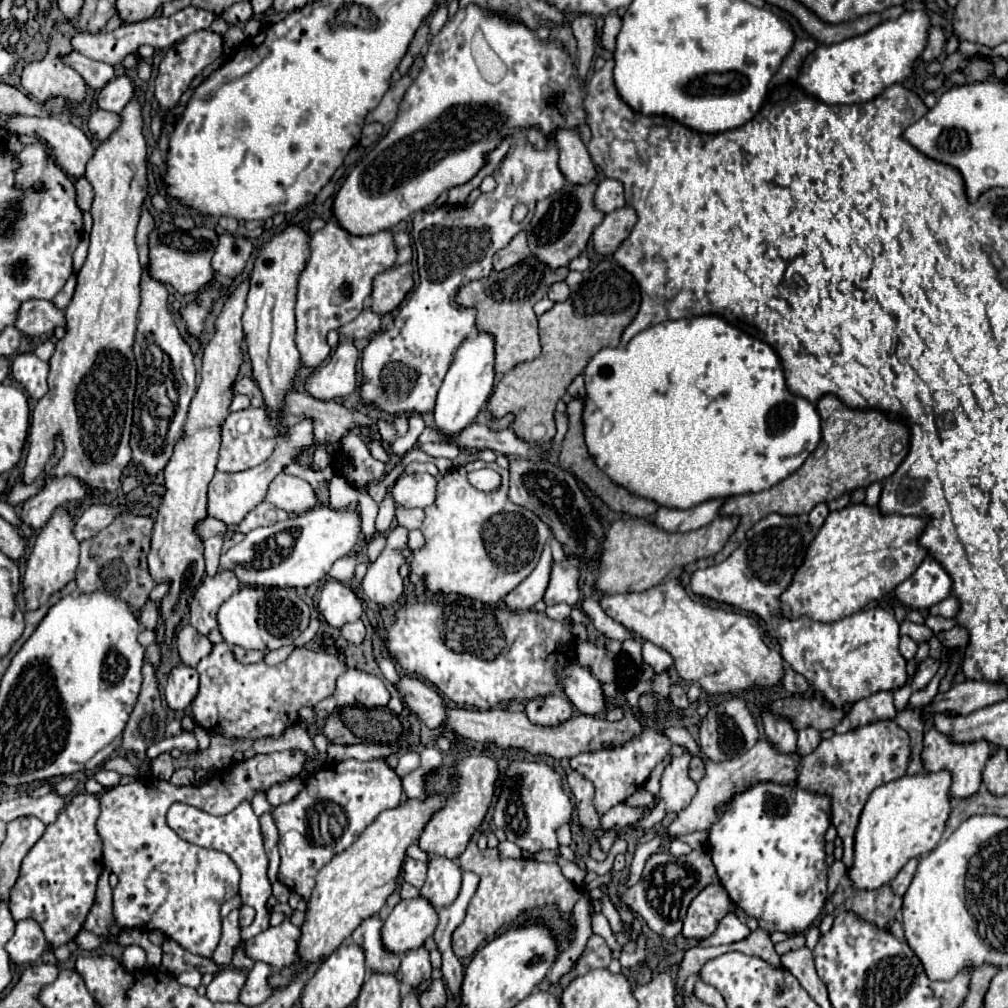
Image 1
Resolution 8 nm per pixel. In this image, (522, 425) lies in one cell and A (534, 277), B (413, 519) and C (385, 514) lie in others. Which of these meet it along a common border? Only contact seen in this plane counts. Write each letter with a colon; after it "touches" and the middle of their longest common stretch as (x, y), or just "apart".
A: touches (527, 360)
B: apart
C: apart

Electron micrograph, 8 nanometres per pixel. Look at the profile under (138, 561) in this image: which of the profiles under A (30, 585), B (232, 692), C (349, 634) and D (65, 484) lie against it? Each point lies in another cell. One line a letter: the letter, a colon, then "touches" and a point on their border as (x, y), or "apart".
A: touches (78, 560)
B: apart
C: apart
D: apart

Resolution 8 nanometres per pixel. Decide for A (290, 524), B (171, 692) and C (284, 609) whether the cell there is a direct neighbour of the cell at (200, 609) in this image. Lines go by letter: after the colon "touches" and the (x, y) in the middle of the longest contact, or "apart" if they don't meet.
A: touches (232, 573)
B: apart
C: touches (223, 603)

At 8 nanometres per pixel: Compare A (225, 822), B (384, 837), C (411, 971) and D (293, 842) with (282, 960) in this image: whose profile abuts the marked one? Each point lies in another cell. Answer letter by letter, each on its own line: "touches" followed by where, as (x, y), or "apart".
A: touches (252, 938)
B: touches (298, 945)
C: apart
D: apart

